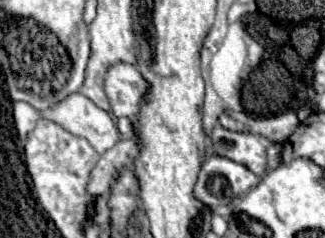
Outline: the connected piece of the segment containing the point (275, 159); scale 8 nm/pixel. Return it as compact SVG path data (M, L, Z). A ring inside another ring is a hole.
M273 143L271 147L269 147L269 151L267 151L267 173L271 173L273 169L277 169L279 165L281 165L281 149L283 149L283 145L281 143Z

